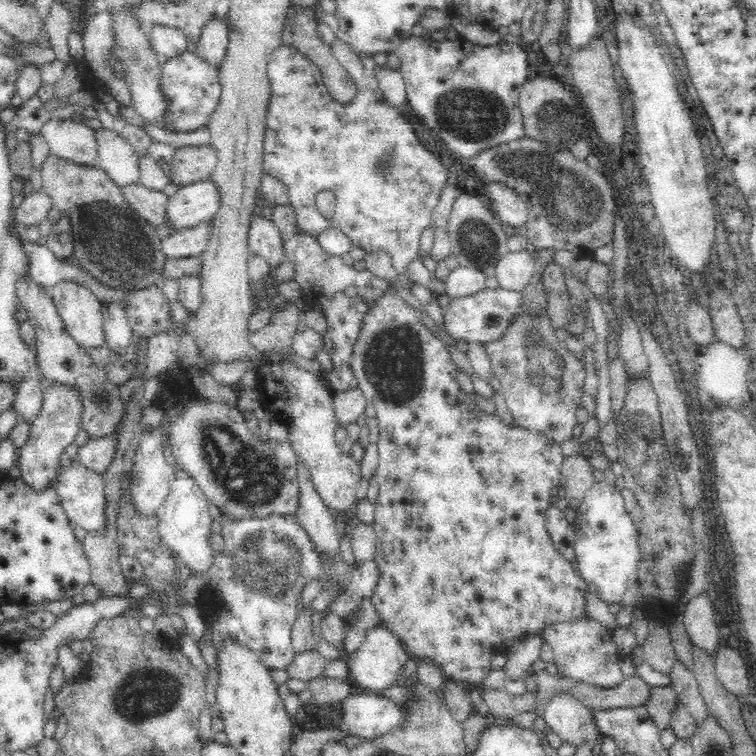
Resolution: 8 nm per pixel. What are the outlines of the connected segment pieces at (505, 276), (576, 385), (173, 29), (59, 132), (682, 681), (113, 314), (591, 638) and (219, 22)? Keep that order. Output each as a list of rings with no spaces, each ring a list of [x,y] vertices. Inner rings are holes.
[[[508,251],[495,266],[495,276],[500,287],[506,290],[523,291],[531,285],[535,259],[526,251]]]
[[[522,314],[518,315],[508,327],[503,338],[492,343],[485,344],[488,357],[491,361],[492,372],[500,381],[501,394],[506,399],[506,405],[512,415],[514,423],[530,431],[540,431],[554,438],[556,442],[564,442],[572,438],[573,430],[577,425],[576,409],[581,406],[581,395],[585,381],[585,370],[575,354],[570,354],[567,349],[559,345],[559,335],[548,327],[548,318],[528,319]],[[540,382],[562,382],[560,390],[556,394],[544,394],[538,386]]]
[[[152,24],[148,35],[159,58],[172,58],[180,54],[187,46],[186,33],[176,26]]]
[[[48,118],[38,133],[50,146],[50,153],[91,167],[96,165],[96,139],[92,127],[79,120]]]
[[[674,656],[674,663],[669,676],[671,677],[671,685],[681,698],[686,710],[695,720],[702,718],[706,714],[707,706],[698,690],[697,680],[694,678],[690,668],[686,667],[682,660],[678,660],[677,656]]]
[[[114,300],[99,301],[103,314],[104,346],[112,349],[112,351],[128,347],[132,331],[130,331],[130,325],[128,325],[126,311]]]
[[[584,614],[552,622],[542,630],[542,639],[553,650],[554,663],[560,676],[602,688],[616,686],[625,679],[618,664],[618,658],[623,655],[620,654],[616,642],[612,640],[612,635],[612,629]]]
[[[214,12],[207,22],[200,26],[198,38],[196,38],[195,52],[208,64],[218,66],[228,44],[228,29],[223,18]]]

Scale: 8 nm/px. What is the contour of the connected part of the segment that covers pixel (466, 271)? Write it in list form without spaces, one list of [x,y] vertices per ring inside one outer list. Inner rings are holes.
[[[459,266],[449,271],[448,276],[444,279],[445,294],[450,300],[472,296],[486,289],[484,285],[486,277],[483,271],[475,267]]]

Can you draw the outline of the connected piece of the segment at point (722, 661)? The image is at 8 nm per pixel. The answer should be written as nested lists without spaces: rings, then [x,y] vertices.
[[[718,646],[713,652],[713,662],[720,685],[734,698],[743,700],[751,687],[746,674],[747,667],[739,652],[730,647]]]

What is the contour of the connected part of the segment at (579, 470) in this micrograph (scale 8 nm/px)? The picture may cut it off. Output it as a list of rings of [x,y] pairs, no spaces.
[[[580,455],[565,457],[561,466],[561,481],[559,486],[564,490],[562,497],[568,502],[568,508],[576,511],[584,495],[594,486],[596,480],[592,476],[594,469]]]

